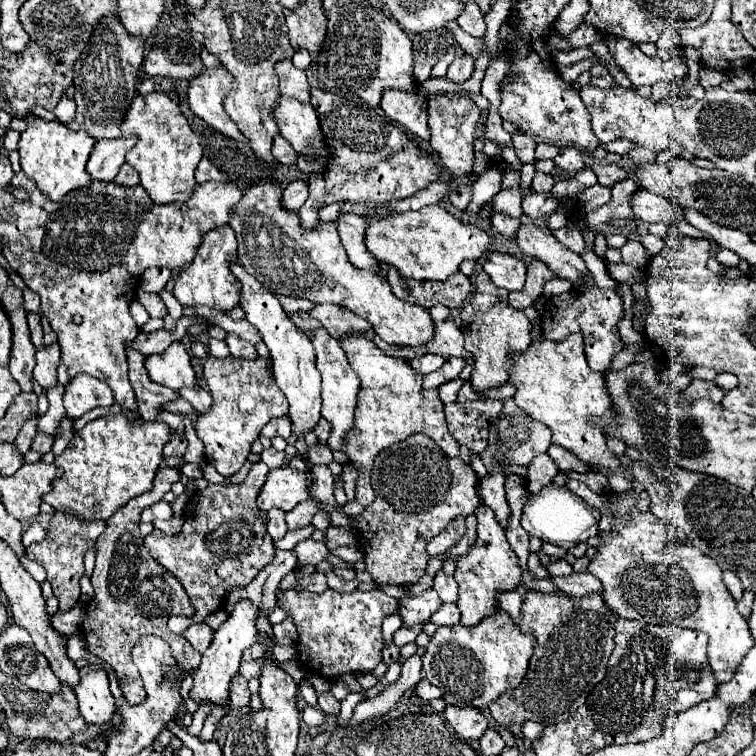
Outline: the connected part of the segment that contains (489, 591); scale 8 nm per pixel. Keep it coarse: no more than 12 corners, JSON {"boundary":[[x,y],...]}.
{"boundary":[[480,504],[476,542],[456,560],[460,622],[498,610],[522,568],[494,512]]}

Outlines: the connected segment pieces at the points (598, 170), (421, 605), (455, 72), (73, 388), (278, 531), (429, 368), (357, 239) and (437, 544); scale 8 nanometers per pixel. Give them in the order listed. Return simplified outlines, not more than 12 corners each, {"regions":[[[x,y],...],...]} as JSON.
{"regions":[[[590,164],[602,186],[628,174],[616,164]],[[434,588],[400,602],[404,626],[430,620],[440,608]],[[464,52],[448,66],[446,78],[464,82],[474,70],[474,60]],[[76,376],[64,392],[72,420],[114,404],[112,390],[94,376]],[[268,512],[268,534],[280,540],[288,532],[284,512]],[[438,354],[418,358],[418,372],[430,374],[448,358]],[[342,212],[338,232],[356,268],[378,272],[380,266],[366,250],[366,220]],[[464,516],[426,546],[430,556],[448,552],[466,530]]]}

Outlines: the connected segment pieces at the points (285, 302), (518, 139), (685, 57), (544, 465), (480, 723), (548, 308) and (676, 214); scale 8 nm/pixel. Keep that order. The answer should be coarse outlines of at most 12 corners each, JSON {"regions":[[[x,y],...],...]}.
{"regions":[[[278,296],[284,312],[310,310],[314,306],[304,298]],[[514,132],[512,146],[522,164],[534,162],[536,142],[524,132]],[[688,46],[672,48],[672,56],[688,66],[689,78],[676,88],[678,96],[687,97],[698,85],[702,68],[700,52]],[[548,454],[526,464],[530,494],[540,492],[560,472]],[[446,706],[448,726],[464,740],[478,740],[488,728],[470,706]],[[610,288],[568,290],[544,304],[542,334],[582,332],[594,372],[624,342],[622,298]],[[638,188],[630,200],[646,222],[684,220],[670,200]]]}

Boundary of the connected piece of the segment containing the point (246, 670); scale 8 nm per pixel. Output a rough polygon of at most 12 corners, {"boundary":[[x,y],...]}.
{"boundary":[[265,656],[244,662],[240,674],[246,680],[258,678],[260,668],[268,662]]}

